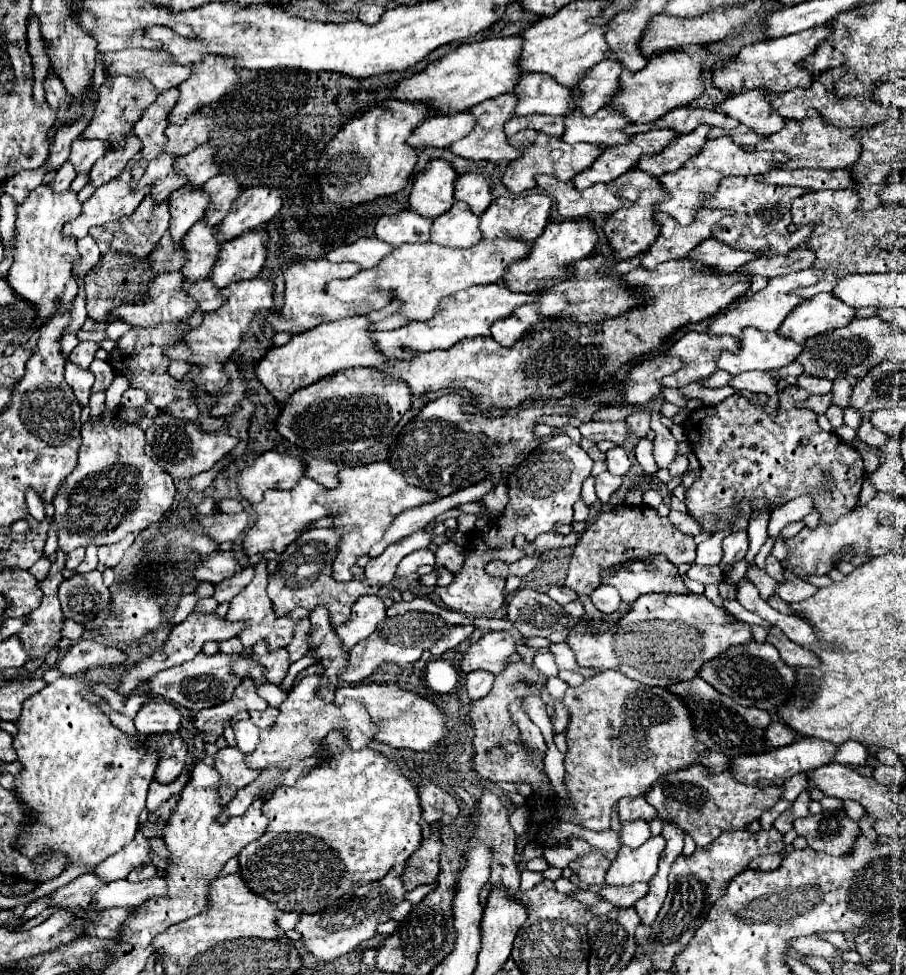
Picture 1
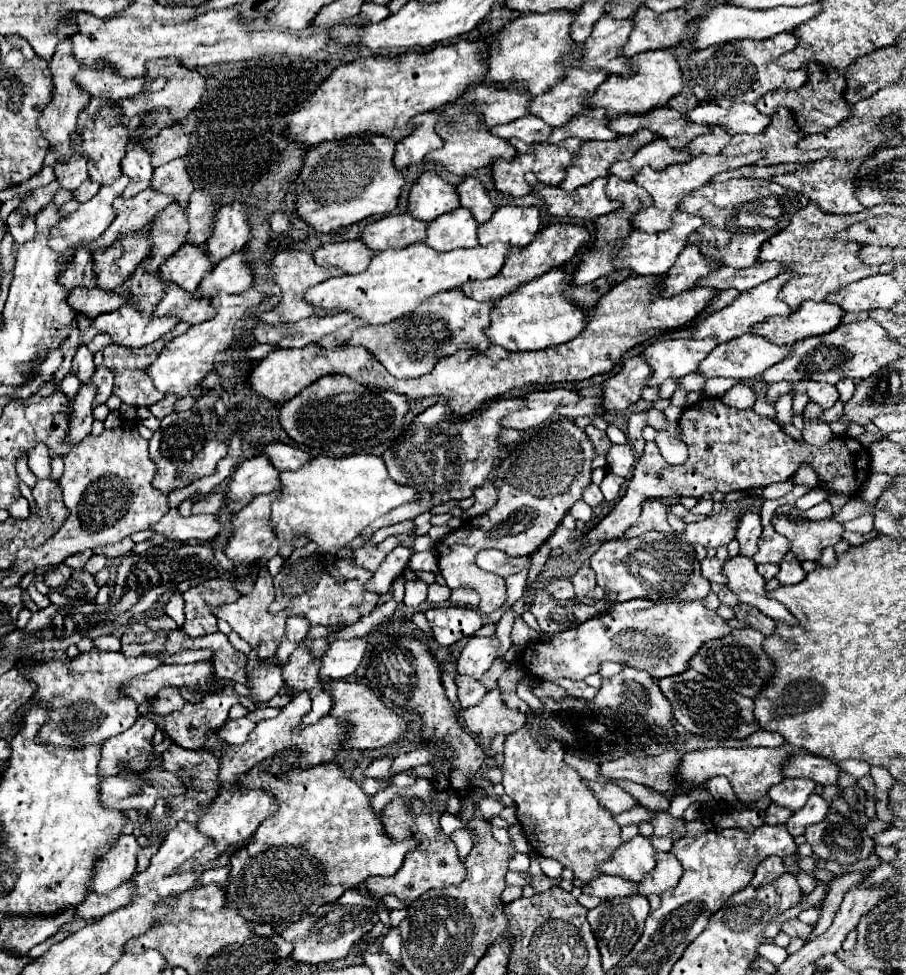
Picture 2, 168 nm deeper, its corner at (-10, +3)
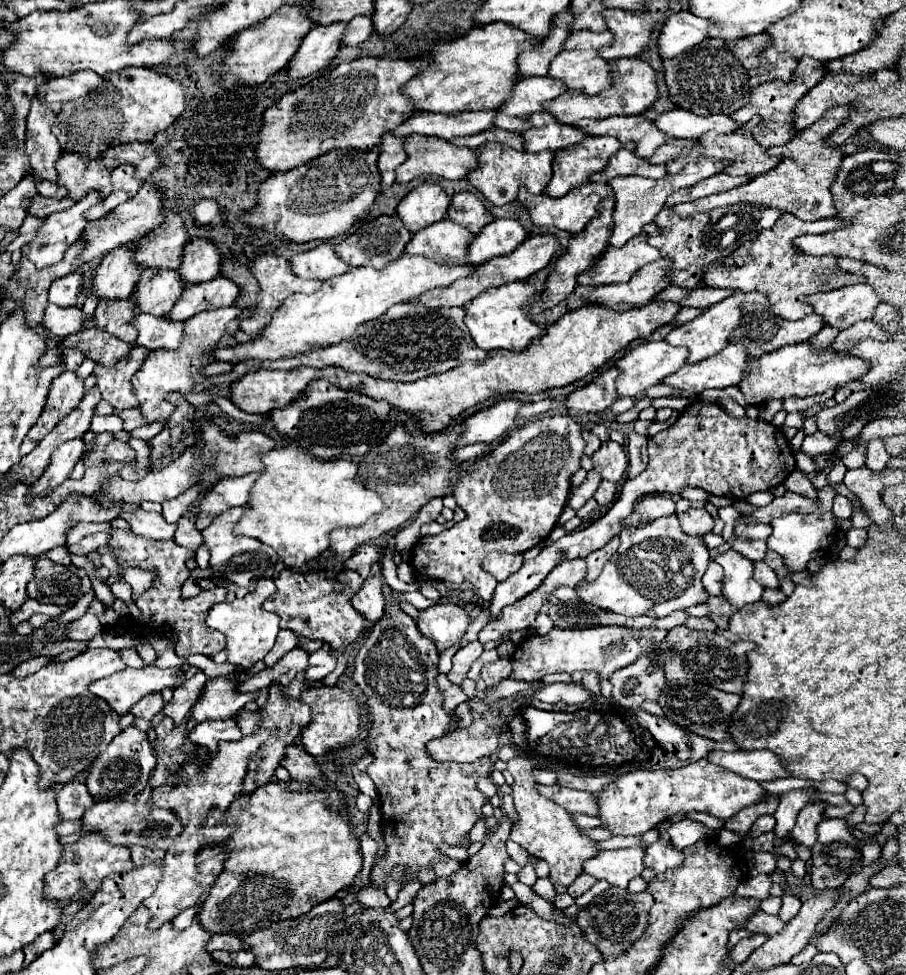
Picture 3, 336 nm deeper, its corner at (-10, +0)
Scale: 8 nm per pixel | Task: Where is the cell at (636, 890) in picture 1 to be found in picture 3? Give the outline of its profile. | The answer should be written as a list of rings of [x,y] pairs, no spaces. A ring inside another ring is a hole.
[[[581,873],[569,887],[567,887],[567,893],[573,895],[573,897],[579,897],[583,895],[587,889],[591,889],[591,885],[595,883],[595,877],[587,875],[587,873]]]

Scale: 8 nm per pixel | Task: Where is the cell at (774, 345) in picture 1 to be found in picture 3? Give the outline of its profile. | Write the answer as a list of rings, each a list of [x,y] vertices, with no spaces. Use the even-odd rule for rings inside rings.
[[[729,343],[725,349],[715,353],[709,359],[703,359],[695,365],[685,365],[677,373],[667,375],[663,385],[689,391],[691,395],[701,395],[711,387],[729,387],[737,385],[745,377],[749,355],[739,343]]]

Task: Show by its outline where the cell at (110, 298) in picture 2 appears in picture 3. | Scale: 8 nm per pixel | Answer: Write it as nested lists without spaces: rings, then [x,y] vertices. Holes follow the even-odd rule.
[[[47,303],[45,307],[45,321],[43,321],[43,327],[63,339],[71,333],[77,333],[81,331],[83,327],[83,311],[77,309],[77,307],[55,307],[53,303]]]

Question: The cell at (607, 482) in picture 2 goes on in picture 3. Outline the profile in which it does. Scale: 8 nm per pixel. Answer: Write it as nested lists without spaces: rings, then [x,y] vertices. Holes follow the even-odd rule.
[[[601,481],[599,489],[595,491],[595,501],[599,505],[609,505],[615,501],[615,483],[609,483],[609,481]]]

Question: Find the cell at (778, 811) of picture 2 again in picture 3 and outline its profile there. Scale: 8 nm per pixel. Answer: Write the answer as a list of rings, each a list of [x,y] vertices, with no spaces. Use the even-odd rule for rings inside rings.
[[[761,815],[753,827],[749,829],[749,837],[759,837],[761,833],[767,833],[767,831],[773,831],[775,829],[775,817],[773,815]]]

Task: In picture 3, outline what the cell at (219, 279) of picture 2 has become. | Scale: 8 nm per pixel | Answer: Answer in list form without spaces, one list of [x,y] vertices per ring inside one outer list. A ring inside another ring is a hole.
[[[215,277],[207,283],[189,285],[183,289],[179,301],[175,307],[167,313],[169,321],[187,321],[189,317],[201,313],[201,311],[213,311],[221,307],[229,307],[235,301],[235,295],[239,289],[235,283],[227,283],[223,277]]]

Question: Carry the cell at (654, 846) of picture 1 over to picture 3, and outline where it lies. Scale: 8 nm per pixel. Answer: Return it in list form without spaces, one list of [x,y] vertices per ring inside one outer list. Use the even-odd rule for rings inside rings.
[[[625,847],[613,851],[599,851],[595,857],[583,863],[583,871],[595,879],[605,879],[607,883],[627,889],[629,881],[645,869],[643,865],[645,851],[641,847]]]

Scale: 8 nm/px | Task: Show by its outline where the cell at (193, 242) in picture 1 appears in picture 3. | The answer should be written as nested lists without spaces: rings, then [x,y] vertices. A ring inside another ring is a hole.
[[[143,269],[139,283],[135,291],[129,295],[129,299],[133,301],[137,315],[149,313],[149,315],[165,317],[167,311],[171,311],[171,307],[179,299],[183,287],[185,285],[179,279],[177,271]]]

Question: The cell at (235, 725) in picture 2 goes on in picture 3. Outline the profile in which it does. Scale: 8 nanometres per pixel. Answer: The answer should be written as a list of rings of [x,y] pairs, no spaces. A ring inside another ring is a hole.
[[[221,719],[221,721],[207,721],[203,725],[197,725],[189,733],[189,741],[193,745],[203,747],[207,753],[217,753],[217,745],[221,741],[237,741],[243,737],[239,727],[235,725],[233,719]]]

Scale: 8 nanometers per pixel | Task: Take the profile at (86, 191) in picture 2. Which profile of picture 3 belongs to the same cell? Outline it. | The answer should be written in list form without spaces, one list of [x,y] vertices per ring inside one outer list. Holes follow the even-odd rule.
[[[33,195],[29,199],[29,207],[27,207],[27,215],[33,215],[33,217],[47,217],[59,209],[67,209],[71,207],[75,201],[63,197],[59,201],[55,199],[49,199],[49,197],[41,197],[41,195]]]

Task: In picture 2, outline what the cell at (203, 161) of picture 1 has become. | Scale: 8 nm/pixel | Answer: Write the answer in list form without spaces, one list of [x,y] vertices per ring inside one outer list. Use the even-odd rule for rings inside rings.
[[[181,156],[181,158],[175,158],[175,160],[155,168],[151,188],[159,188],[159,192],[167,192],[167,194],[175,196],[175,200],[183,208],[187,208],[189,196],[195,190],[195,182],[191,180],[191,176],[187,172],[187,158]]]

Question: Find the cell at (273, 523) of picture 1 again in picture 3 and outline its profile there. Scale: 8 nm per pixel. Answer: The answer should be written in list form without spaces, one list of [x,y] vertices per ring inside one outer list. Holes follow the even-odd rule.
[[[233,507],[231,511],[223,511],[221,515],[217,515],[209,527],[205,527],[201,531],[203,535],[203,541],[205,545],[209,547],[209,567],[213,569],[213,581],[221,587],[227,587],[227,589],[233,589],[233,591],[241,591],[237,589],[239,585],[233,581],[233,577],[237,573],[251,573],[251,585],[255,583],[255,579],[263,579],[263,577],[273,577],[273,569],[275,569],[275,563],[279,559],[279,555],[267,547],[265,543],[257,541],[257,539],[251,539],[251,537],[243,537],[243,535],[233,535],[233,523],[237,517],[241,517],[245,511],[245,507]]]

